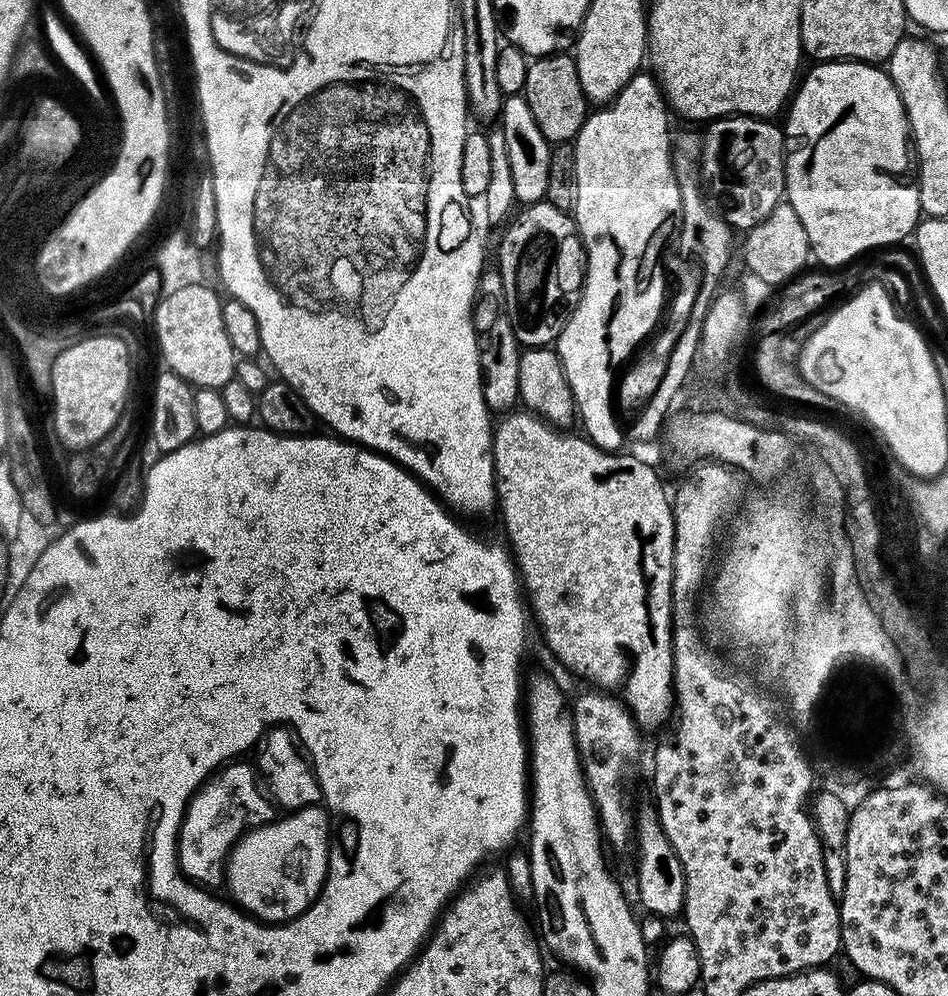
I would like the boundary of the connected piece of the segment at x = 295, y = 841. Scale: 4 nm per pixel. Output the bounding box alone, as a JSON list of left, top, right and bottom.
[225,806,331,923]

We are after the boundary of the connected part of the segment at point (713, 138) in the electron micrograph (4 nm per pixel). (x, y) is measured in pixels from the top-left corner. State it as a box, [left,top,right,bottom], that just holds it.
[698,116,785,230]

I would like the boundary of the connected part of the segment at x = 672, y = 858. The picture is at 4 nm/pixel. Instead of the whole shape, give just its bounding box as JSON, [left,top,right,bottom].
[634,806,686,918]

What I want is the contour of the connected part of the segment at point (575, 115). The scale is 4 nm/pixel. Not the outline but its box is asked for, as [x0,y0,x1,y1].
[522,54,590,145]

